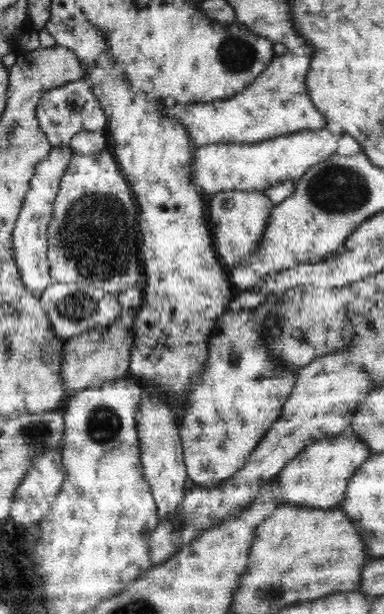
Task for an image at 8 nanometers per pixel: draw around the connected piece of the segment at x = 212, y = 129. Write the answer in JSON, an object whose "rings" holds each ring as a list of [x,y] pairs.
{"rings":[[[287,49],[280,55],[275,54],[262,75],[228,101],[184,106],[168,103],[167,115],[186,128],[196,149],[219,143],[253,144],[302,130],[325,129],[327,120],[314,106],[307,88],[312,56],[312,53],[296,55]]]}

